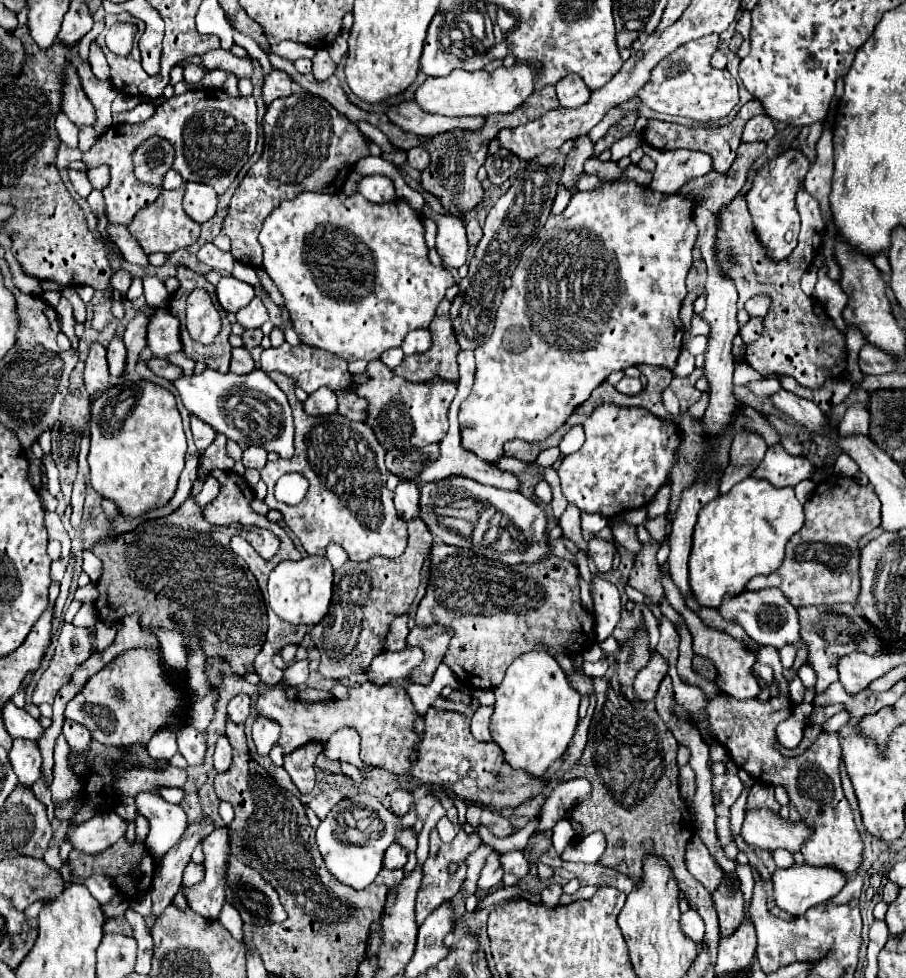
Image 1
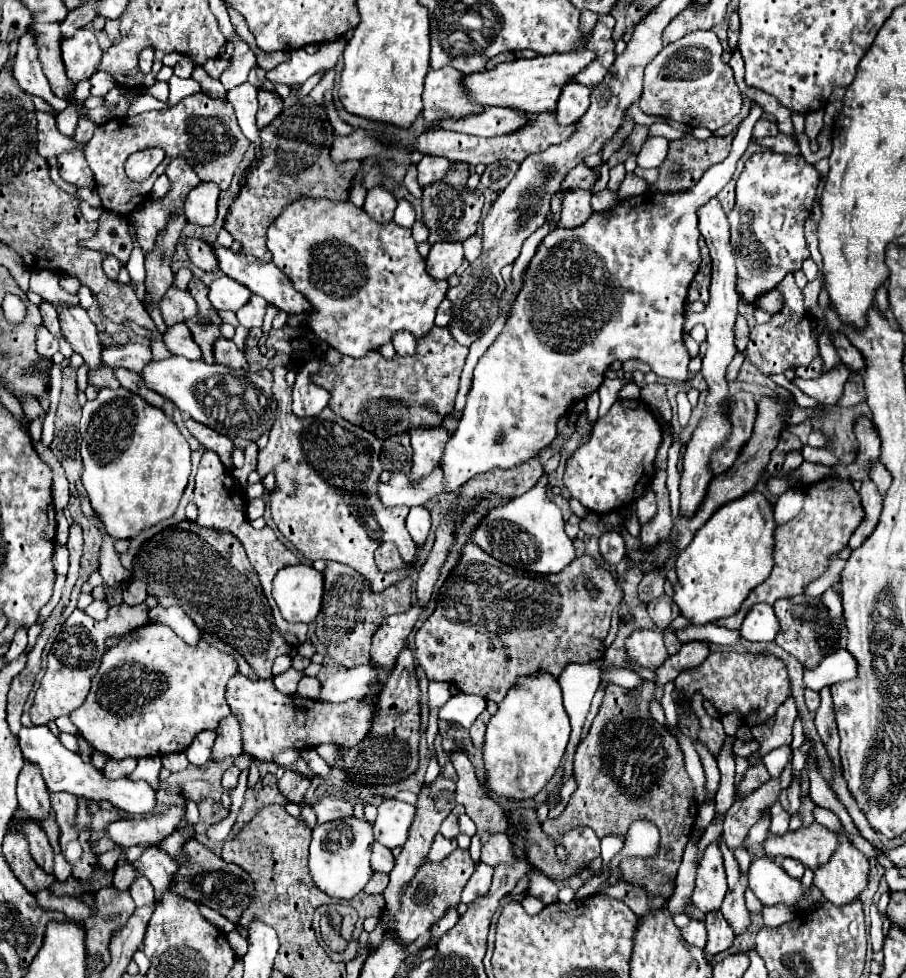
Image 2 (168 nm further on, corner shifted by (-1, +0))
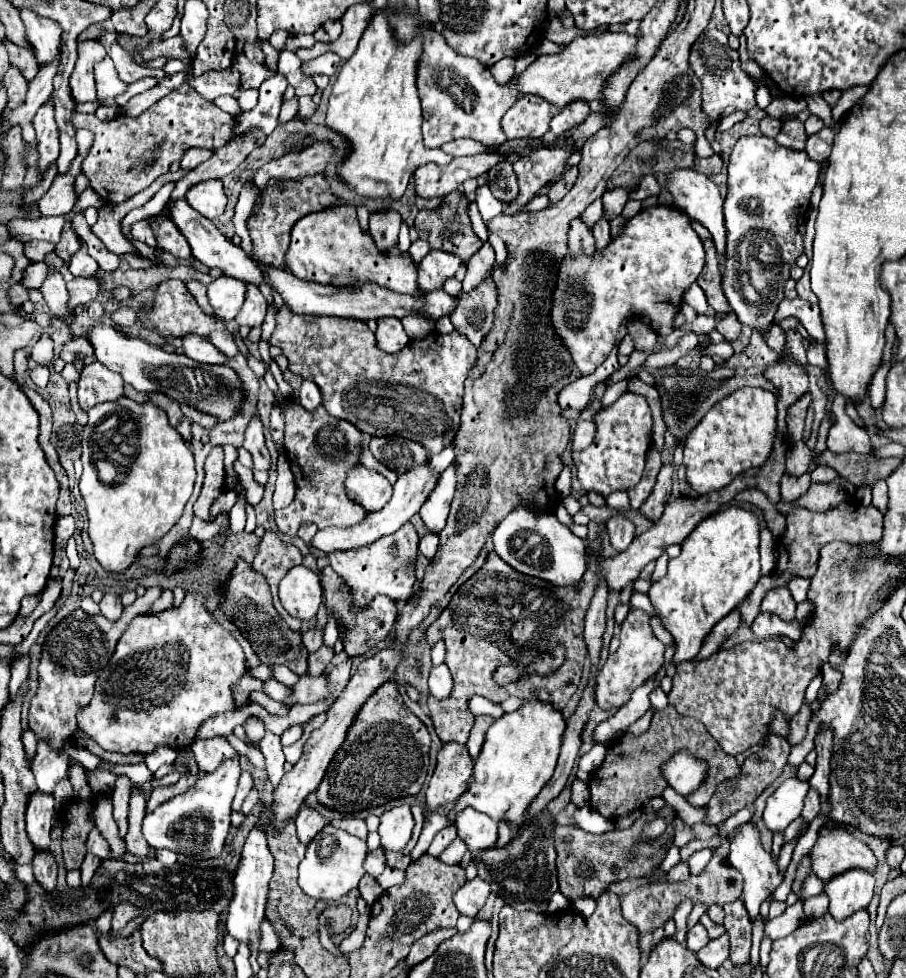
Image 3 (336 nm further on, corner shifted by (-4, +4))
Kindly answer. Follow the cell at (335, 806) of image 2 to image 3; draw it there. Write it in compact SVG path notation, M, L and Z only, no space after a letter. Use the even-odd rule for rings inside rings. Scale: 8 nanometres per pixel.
M340 819L340 821L332 821L332 825L338 827L338 829L348 831L350 835L356 835L360 839L366 839L366 835L368 835L366 823L362 819Z

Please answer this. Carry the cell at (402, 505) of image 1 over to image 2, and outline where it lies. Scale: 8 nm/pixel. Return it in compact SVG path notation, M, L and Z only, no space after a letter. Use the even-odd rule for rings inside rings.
M417 505L417 507L411 507L409 513L407 513L407 531L411 533L411 537L417 541L417 545L425 543L427 539L427 533L429 533L429 527L431 527L431 517L429 517L429 511L423 507L423 505Z

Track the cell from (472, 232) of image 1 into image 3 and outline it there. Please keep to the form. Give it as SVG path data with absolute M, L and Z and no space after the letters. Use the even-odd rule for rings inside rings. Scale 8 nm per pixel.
M484 243L480 247L480 251L474 253L474 257L468 261L468 271L466 271L466 277L462 281L462 291L470 293L472 289L476 289L490 275L494 265L496 265L494 249L490 243Z

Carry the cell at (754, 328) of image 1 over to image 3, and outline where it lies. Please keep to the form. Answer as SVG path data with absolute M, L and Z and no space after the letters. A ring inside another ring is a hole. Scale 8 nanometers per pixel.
M728 313L728 315L724 315L724 317L718 319L716 331L722 333L722 335L726 337L726 341L732 343L732 341L736 341L736 339L740 337L740 333L742 333L742 323L734 317L734 313Z

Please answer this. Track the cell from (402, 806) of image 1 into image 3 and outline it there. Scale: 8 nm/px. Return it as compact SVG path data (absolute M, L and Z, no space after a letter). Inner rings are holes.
M400 805L386 811L380 817L380 827L378 827L382 847L388 851L402 851L412 839L412 829L414 829L414 819L410 813L410 805Z

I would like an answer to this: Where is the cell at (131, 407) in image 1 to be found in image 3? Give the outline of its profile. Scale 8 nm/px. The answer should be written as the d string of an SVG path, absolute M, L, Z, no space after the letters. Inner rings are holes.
M122 397L122 401L102 403L102 405L96 405L94 409L88 411L88 423L86 423L84 433L82 433L82 465L84 465L84 471L82 471L82 477L80 477L80 493L82 493L82 499L86 503L86 517L88 517L88 523L90 523L88 535L90 535L92 545L94 545L94 557L104 567L104 571L122 573L136 561L136 557L138 557L142 547L158 543L174 527L174 523L180 519L180 515L184 511L184 505L188 503L188 499L192 495L192 487L194 487L194 479L196 479L194 455L188 449L188 443L182 439L182 435L174 427L170 427L168 417L166 417L166 413L162 409L154 407L152 403L140 405L140 403L136 403L136 401L128 399L128 397Z

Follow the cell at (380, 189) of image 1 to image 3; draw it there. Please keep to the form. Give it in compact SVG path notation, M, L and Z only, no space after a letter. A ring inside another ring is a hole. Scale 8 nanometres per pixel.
M382 211L370 215L370 235L380 251L388 253L398 243L400 223L402 219L396 211Z

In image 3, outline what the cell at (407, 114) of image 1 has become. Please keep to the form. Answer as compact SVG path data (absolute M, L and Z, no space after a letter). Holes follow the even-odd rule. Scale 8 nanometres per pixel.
M522 95L504 115L504 135L508 139L540 139L558 111L558 105L538 95Z

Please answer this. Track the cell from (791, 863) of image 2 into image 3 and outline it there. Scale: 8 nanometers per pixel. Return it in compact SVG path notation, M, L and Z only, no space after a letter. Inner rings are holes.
M812 873L810 879L804 881L804 891L802 891L802 895L804 895L804 899L808 899L808 897L818 895L818 893L824 893L824 881L818 879L818 877Z

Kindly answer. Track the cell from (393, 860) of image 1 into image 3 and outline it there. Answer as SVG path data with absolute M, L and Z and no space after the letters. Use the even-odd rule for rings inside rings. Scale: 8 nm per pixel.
M380 847L380 849L376 849L376 851L370 851L368 855L366 855L366 861L364 861L364 869L366 869L366 873L368 875L372 875L372 877L378 877L382 871L384 871L384 849Z

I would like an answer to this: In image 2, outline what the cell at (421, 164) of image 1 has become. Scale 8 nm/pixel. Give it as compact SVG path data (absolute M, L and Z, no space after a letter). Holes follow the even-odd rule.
M423 157L417 163L417 181L421 187L439 181L439 177L443 177L443 173L447 173L447 169L451 169L451 161L445 157Z

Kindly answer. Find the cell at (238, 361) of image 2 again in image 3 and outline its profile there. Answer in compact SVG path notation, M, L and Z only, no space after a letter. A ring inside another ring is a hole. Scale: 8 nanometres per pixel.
M168 279L162 281L156 291L154 291L154 299L152 305L150 303L142 303L142 309L138 311L138 319L142 323L142 327L156 331L158 335L162 335L164 339L168 337L186 337L186 335L200 335L206 337L212 345L216 345L218 351L222 351L226 357L234 357L234 353L238 351L236 343L234 343L234 335L226 329L226 325L222 321L218 321L216 317L206 315L198 303L194 301L194 297L190 297L190 291L186 289L186 285L178 279Z

